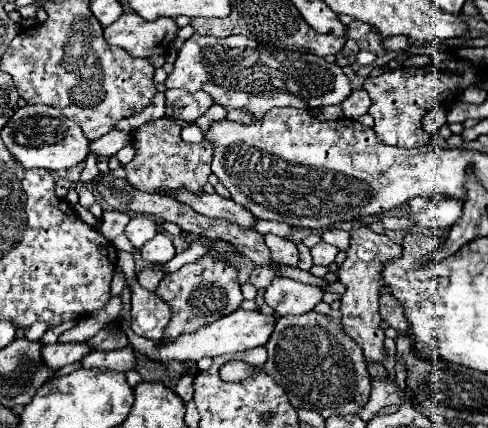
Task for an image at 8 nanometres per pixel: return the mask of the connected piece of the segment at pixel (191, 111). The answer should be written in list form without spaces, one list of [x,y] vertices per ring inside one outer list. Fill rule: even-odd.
[[[166,89],[166,117],[182,123],[194,123],[214,103],[204,91],[186,93],[180,89]]]

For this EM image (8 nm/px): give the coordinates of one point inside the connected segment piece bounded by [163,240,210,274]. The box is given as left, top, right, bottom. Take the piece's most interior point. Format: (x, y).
(196, 250)

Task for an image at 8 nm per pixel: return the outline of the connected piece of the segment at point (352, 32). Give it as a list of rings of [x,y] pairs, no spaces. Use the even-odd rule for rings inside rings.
[[[355,21],[352,24],[347,25],[346,34],[348,39],[358,40],[366,36],[372,30],[373,27],[371,25]]]

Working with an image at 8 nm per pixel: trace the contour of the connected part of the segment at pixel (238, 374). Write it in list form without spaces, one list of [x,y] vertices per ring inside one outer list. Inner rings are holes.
[[[228,361],[222,369],[220,369],[220,377],[224,381],[236,381],[236,379],[244,379],[250,375],[252,369],[248,369],[246,363],[242,361]]]

